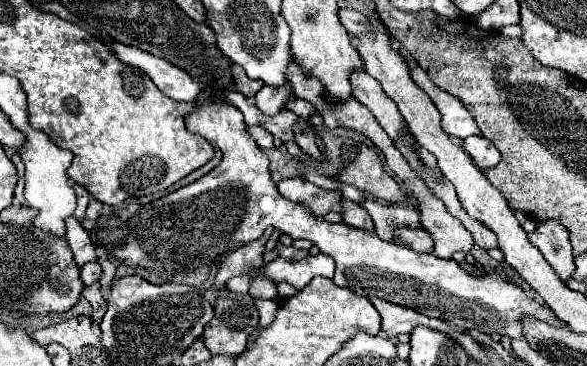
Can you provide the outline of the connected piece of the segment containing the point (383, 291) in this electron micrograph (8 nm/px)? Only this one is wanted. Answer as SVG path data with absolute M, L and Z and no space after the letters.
M202 91L198 95L198 111L188 115L186 127L188 131L202 135L204 139L214 141L220 151L224 153L218 167L214 167L208 175L194 181L192 185L186 185L178 191L168 193L162 199L156 199L148 205L126 205L126 207L104 207L112 209L98 217L94 229L92 229L92 243L94 247L100 247L108 253L112 253L118 261L142 267L148 271L156 271L164 281L172 281L172 277L188 275L198 271L200 267L206 267L214 261L220 261L222 255L228 251L240 247L238 243L250 243L262 237L266 227L274 227L292 239L308 239L312 241L324 255L330 255L336 261L336 275L334 283L338 287L348 287L360 297L378 297L402 307L410 307L418 313L424 313L428 317L438 317L444 321L454 321L462 329L484 329L484 333L492 335L508 335L508 337L522 337L522 315L534 315L540 321L550 321L552 325L564 325L558 319L554 319L552 311L546 305L540 305L534 301L524 289L520 289L514 283L504 281L498 275L486 275L486 277L474 277L468 275L454 259L440 259L434 253L414 253L410 247L384 241L374 231L354 229L344 223L330 225L324 219L314 219L310 213L310 207L292 203L280 197L276 183L270 177L270 159L264 155L262 149L258 149L256 141L246 131L246 123L242 113L228 105L224 99L212 99L210 91Z

